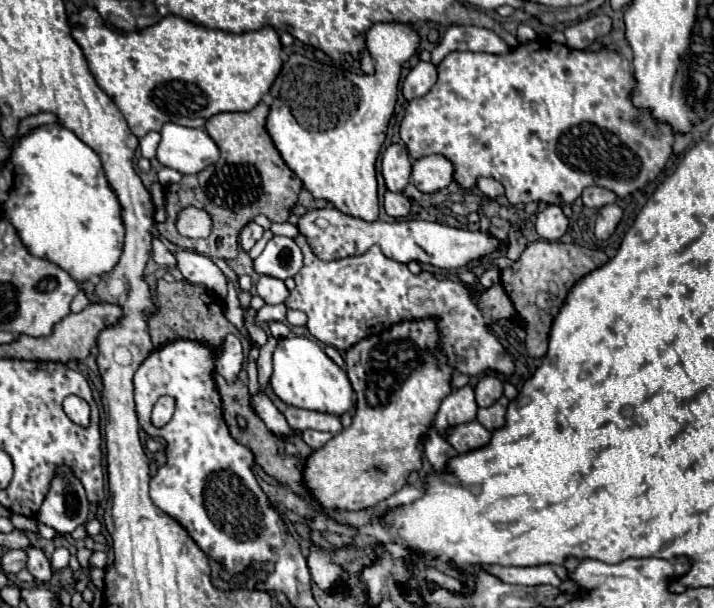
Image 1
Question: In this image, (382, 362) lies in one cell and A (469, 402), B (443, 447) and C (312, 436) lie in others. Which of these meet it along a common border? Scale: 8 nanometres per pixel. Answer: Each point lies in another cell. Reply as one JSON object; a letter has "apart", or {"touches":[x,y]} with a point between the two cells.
{"A":{"touches":[439,406]},"B":{"touches":[423,440]},"C":{"touches":[323,444]}}

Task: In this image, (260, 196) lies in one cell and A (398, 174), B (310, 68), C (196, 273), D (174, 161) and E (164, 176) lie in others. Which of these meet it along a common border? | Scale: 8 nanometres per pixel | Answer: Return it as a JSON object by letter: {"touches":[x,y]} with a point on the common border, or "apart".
{"A":"apart","B":{"touches":[279,151]},"C":{"touches":[193,251]},"D":{"touches":[208,165]},"E":{"touches":[174,183]}}

